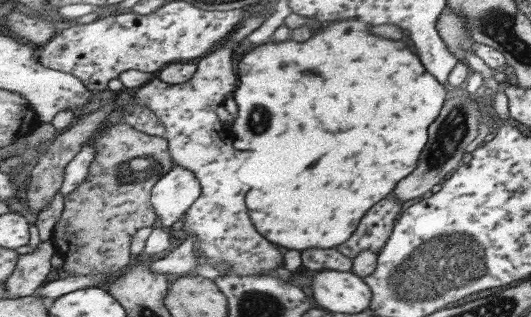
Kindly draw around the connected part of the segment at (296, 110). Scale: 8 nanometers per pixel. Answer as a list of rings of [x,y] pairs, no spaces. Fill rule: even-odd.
[[[341,20],[323,25],[324,28],[314,34],[308,42],[278,42],[278,44],[258,45],[256,50],[252,49],[244,54],[237,66],[239,68],[238,88],[235,90],[234,100],[240,112],[237,112],[233,120],[232,132],[236,141],[237,150],[250,150],[252,160],[256,164],[266,164],[266,168],[278,168],[282,170],[282,182],[276,182],[276,186],[266,186],[266,188],[252,188],[248,192],[248,208],[252,208],[252,220],[256,220],[256,228],[268,236],[274,244],[286,246],[290,250],[306,250],[306,248],[334,248],[338,244],[346,243],[354,230],[358,228],[360,220],[366,216],[366,212],[384,200],[388,194],[392,194],[398,186],[400,180],[410,176],[414,168],[418,166],[418,160],[422,156],[422,150],[428,142],[428,128],[432,122],[442,113],[444,103],[446,103],[446,86],[442,85],[436,76],[430,74],[422,62],[419,55],[416,56],[410,46],[402,40],[388,40],[382,36],[376,36],[370,32],[366,22],[360,20]]]

